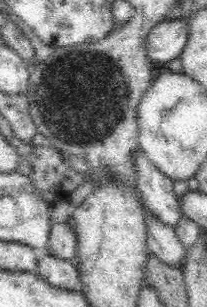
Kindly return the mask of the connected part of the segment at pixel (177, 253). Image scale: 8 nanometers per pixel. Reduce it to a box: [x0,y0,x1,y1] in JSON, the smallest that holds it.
[145,208,187,269]

